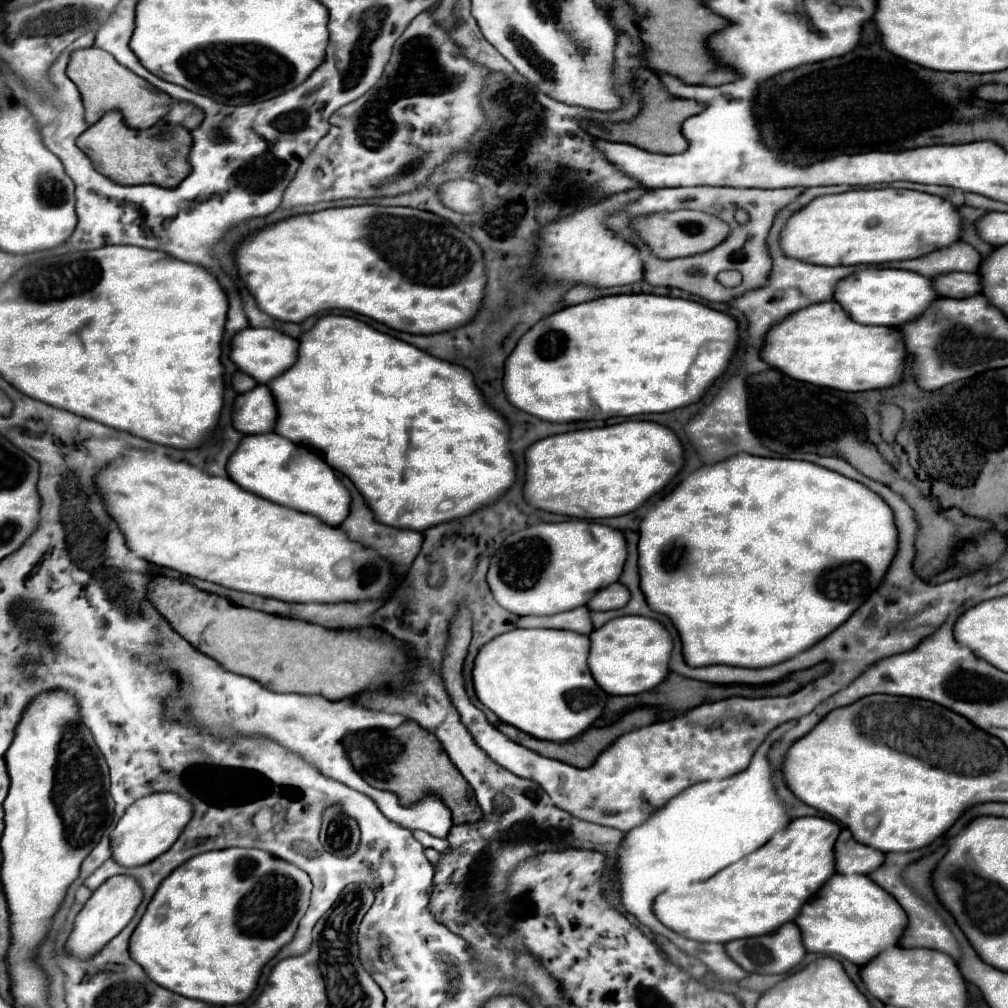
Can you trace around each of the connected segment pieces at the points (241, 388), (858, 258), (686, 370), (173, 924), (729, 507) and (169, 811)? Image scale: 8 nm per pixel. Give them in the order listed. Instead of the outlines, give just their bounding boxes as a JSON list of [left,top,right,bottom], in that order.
[[232,371,258,393],[780,189,962,265],[504,295,738,423],[130,849,312,1005],[638,453,898,669],[110,791,194,867]]

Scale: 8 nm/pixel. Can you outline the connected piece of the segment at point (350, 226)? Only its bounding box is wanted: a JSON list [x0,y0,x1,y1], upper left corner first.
[236,205,486,335]

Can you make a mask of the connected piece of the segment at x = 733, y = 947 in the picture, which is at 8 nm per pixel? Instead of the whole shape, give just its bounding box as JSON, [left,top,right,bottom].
[724,923,806,975]

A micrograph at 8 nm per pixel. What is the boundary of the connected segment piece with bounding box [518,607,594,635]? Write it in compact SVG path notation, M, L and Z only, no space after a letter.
M578 607L578 609L550 615L550 617L520 617L518 627L568 629L568 631L576 631L576 633L584 633L584 635L590 635L594 631L588 607Z

